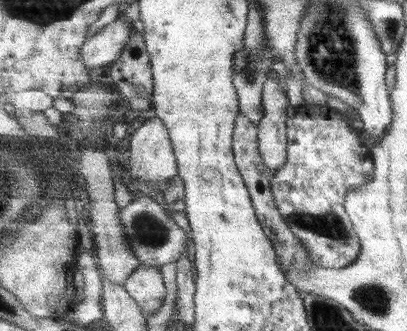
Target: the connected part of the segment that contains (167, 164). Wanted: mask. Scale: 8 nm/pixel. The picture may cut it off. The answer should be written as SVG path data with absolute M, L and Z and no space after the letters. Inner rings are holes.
M150 114L148 119L142 123L131 135L129 157L129 171L132 178L138 177L147 182L156 192L157 199L162 203L162 192L168 188L167 180L172 180L176 174L179 174L177 158L172 146L170 133L164 124L164 121L158 116Z

